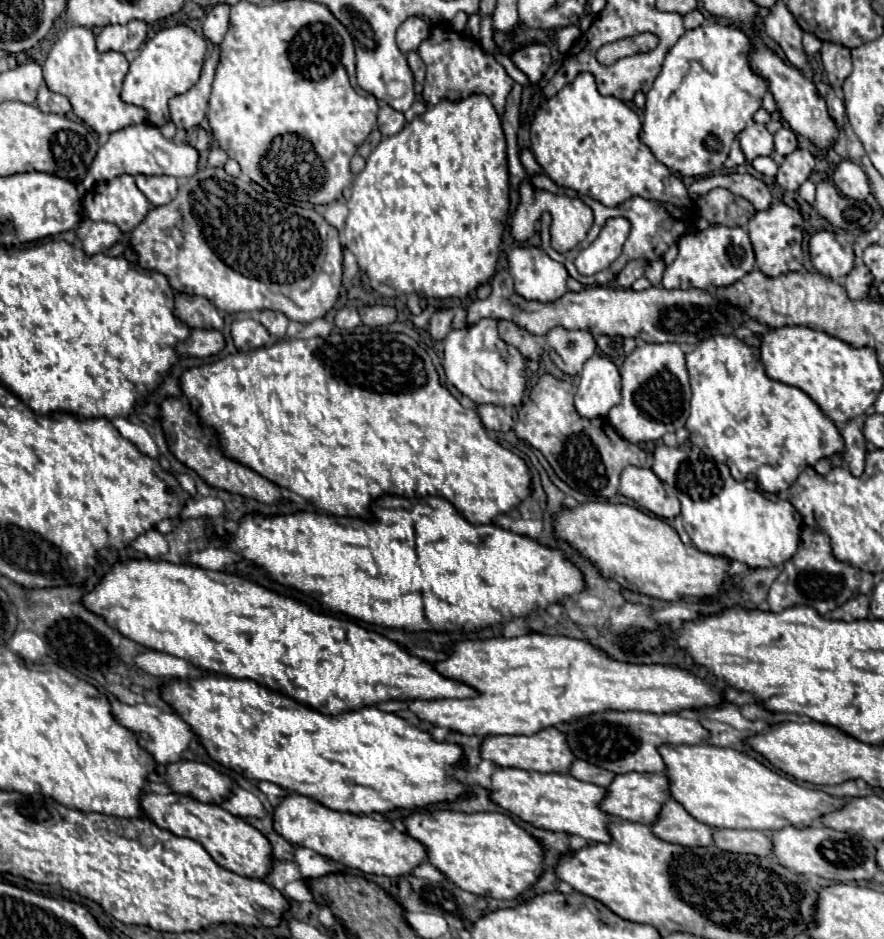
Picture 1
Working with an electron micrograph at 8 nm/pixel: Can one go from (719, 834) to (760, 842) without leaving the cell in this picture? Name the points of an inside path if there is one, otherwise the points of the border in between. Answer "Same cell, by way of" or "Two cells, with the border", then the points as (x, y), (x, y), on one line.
Same cell, by way of (741, 835)

